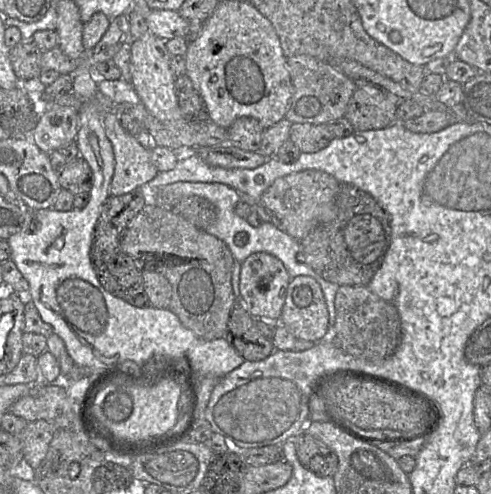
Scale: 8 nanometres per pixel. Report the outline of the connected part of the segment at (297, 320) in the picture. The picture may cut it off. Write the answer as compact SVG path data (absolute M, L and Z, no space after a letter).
M312 277L290 280L280 324L296 339L318 343L326 337L329 313L321 286Z

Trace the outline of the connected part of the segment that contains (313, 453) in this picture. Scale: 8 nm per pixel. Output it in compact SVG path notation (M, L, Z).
M303 430L293 440L298 460L306 469L319 477L334 476L338 457L326 444Z

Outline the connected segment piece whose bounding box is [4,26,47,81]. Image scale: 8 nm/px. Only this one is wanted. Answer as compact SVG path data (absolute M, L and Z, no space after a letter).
M16 26L7 27L5 44L10 48L10 61L19 81L39 78L42 73L41 55L47 51L34 41L21 41L21 31Z

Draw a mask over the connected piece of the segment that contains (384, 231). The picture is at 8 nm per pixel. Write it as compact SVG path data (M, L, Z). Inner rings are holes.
M340 184L336 207L334 220L316 226L299 241L296 259L328 282L340 286L367 286L390 247L389 216L369 193L351 184Z

